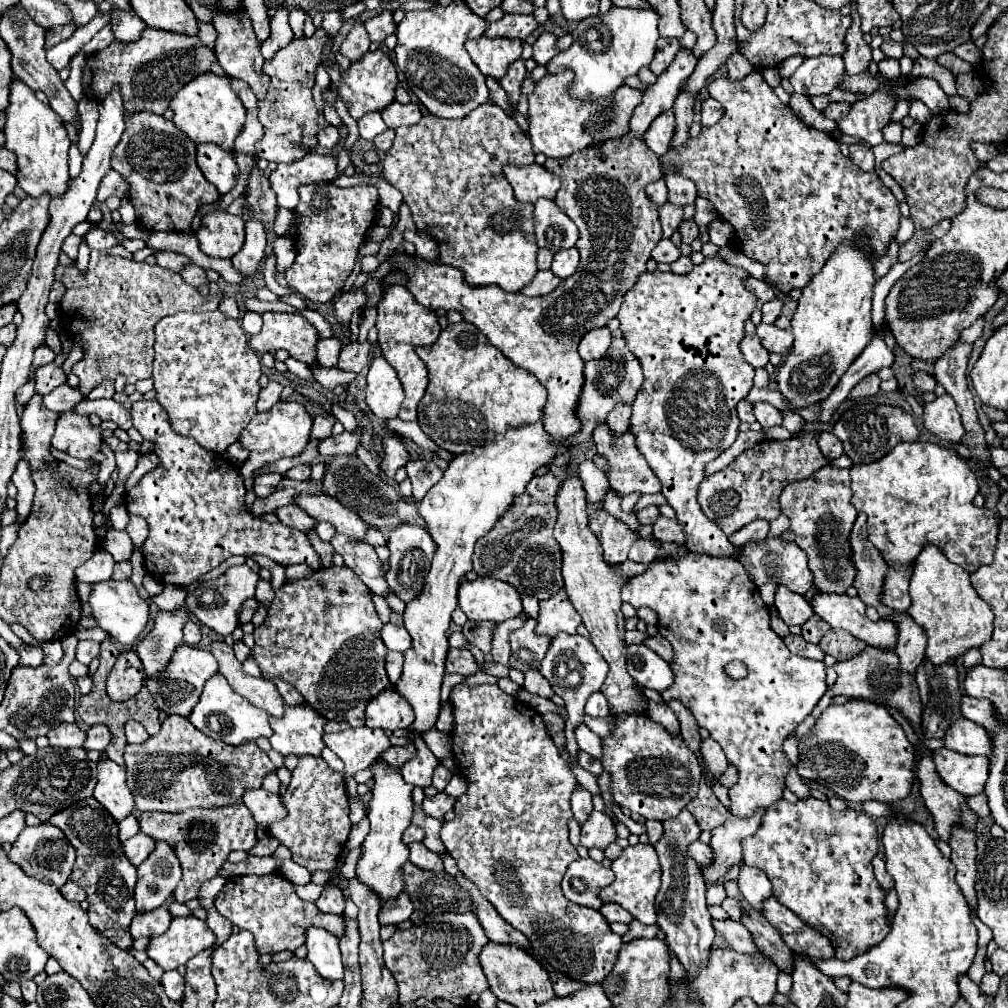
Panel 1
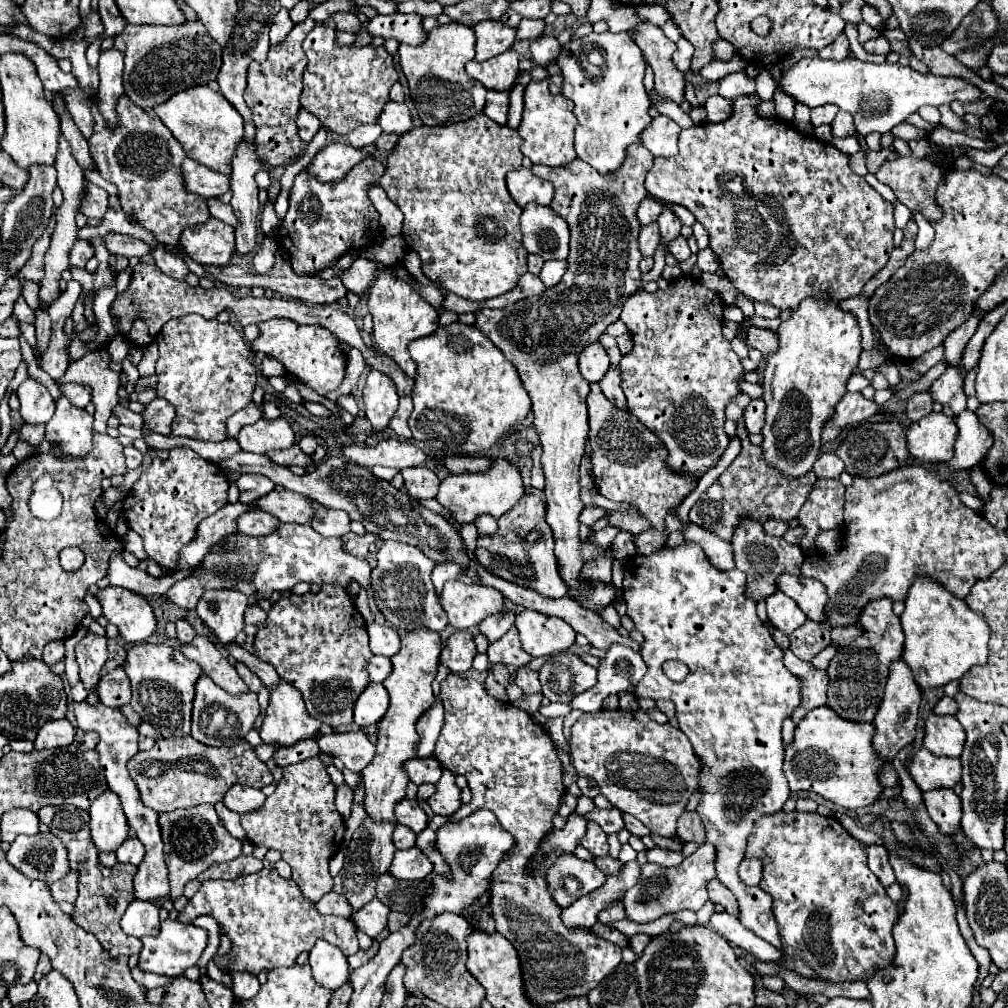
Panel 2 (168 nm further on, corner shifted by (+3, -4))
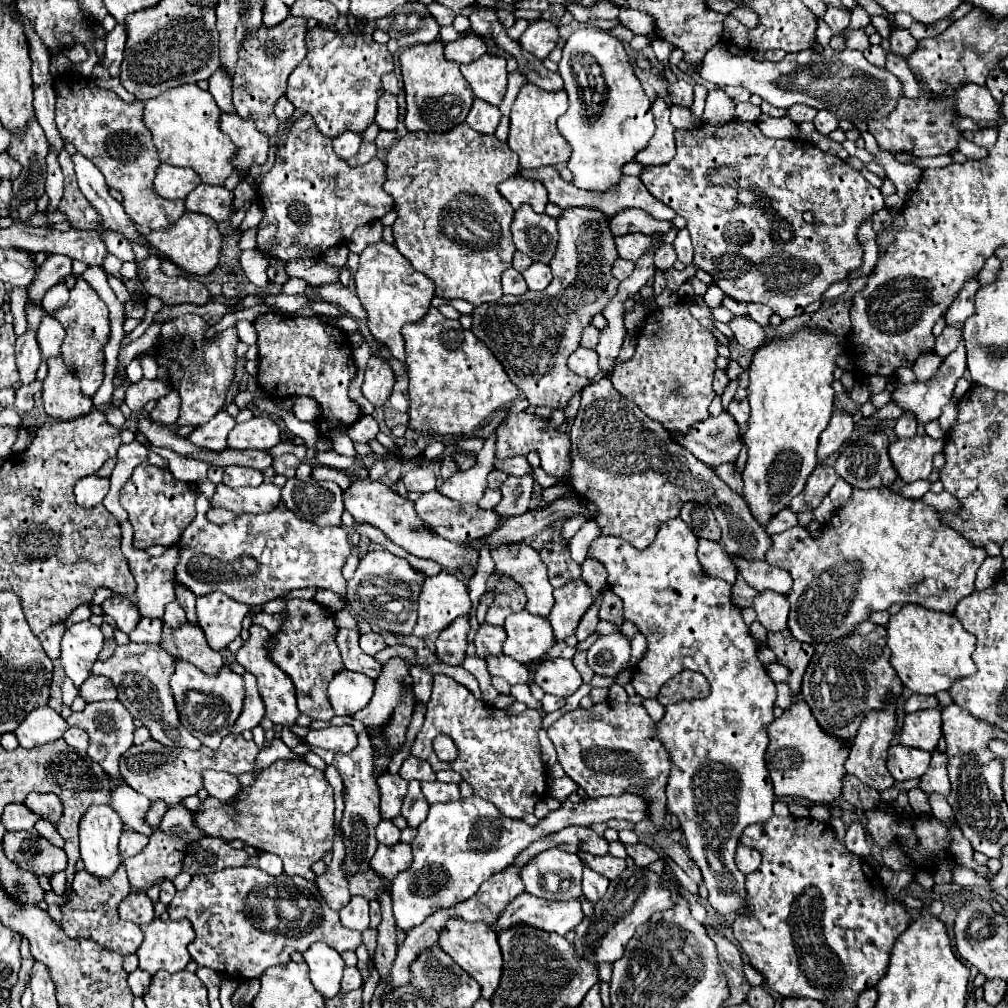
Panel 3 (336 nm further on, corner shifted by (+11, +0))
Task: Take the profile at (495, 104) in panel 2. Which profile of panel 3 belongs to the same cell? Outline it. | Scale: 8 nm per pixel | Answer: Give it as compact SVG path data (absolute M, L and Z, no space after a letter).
M476 98L472 104L472 110L468 112L466 124L480 134L494 134L498 122L500 122L500 110Z

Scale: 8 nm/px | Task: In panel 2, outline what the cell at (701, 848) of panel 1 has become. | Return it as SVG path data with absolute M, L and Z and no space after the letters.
M664 848L648 850L648 862L656 862L660 866L680 866L682 860L684 860L682 850L664 850Z

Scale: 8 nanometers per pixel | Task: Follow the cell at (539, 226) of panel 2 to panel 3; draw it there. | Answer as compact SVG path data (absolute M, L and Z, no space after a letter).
M520 206L514 212L512 236L516 248L524 254L530 254L532 262L548 264L556 252L556 220L546 214L536 214L530 206Z

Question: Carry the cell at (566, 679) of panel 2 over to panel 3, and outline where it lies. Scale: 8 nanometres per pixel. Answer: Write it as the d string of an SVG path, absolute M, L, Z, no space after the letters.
M554 658L554 660L548 660L538 666L538 670L534 674L534 682L546 694L568 698L580 688L582 676L576 672L572 660Z

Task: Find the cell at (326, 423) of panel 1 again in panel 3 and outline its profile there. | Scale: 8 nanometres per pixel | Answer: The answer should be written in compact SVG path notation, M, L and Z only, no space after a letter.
M282 454L278 456L276 460L272 460L272 468L274 468L274 474L280 474L280 476L286 476L286 478L292 478L296 474L296 468L300 466L300 460L294 456L294 454Z

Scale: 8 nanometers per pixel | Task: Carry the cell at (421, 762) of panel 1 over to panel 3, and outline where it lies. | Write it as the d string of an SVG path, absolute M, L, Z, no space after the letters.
M408 756L400 770L398 770L398 776L404 778L406 782L410 780L426 780L426 782L434 782L436 780L436 774L432 770L432 766L426 762L426 760L420 760L420 758L414 758L414 756Z

